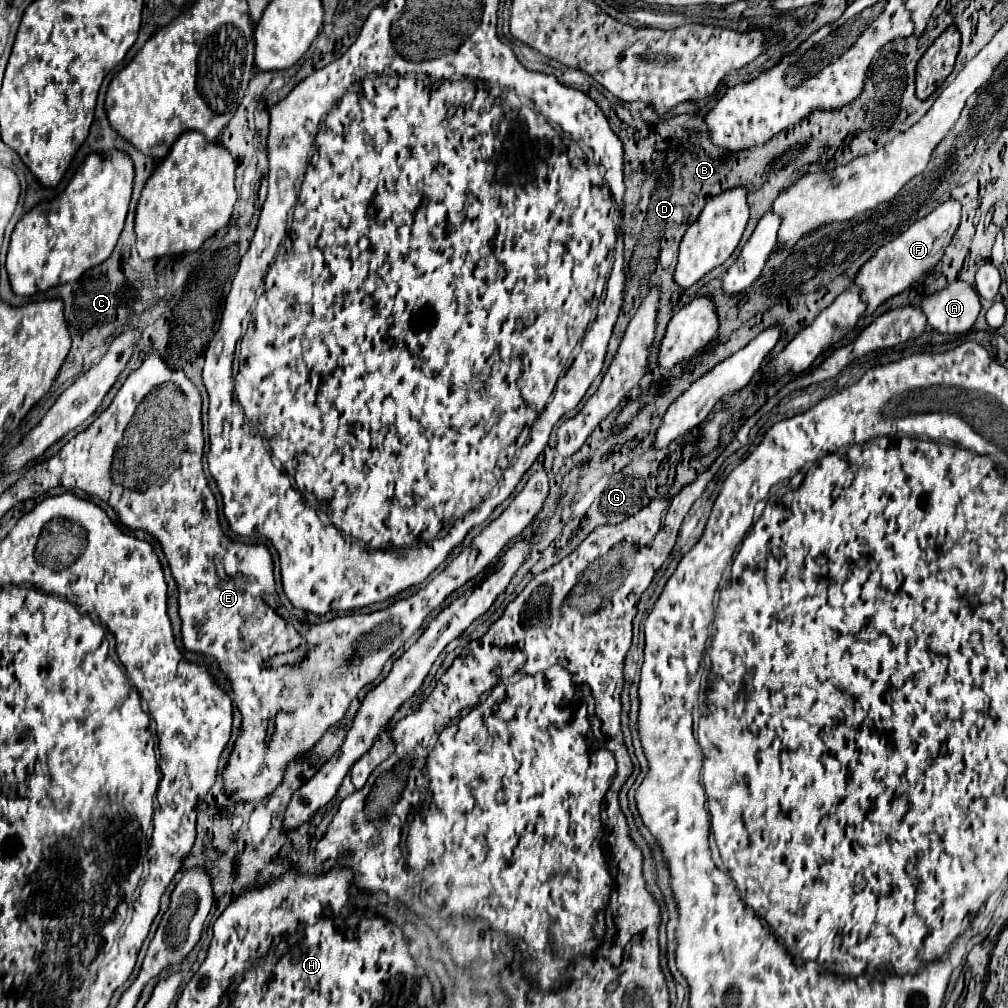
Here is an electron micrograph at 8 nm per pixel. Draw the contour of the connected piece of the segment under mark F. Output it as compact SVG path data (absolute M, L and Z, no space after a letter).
M948 200L934 208L928 216L914 222L906 232L896 236L894 240L886 242L878 248L878 252L860 266L860 270L854 276L854 286L860 292L862 302L866 304L866 312L860 316L872 316L874 310L888 298L904 292L908 286L912 286L920 276L930 272L942 258L946 246L950 244L956 228L960 224L960 202Z

